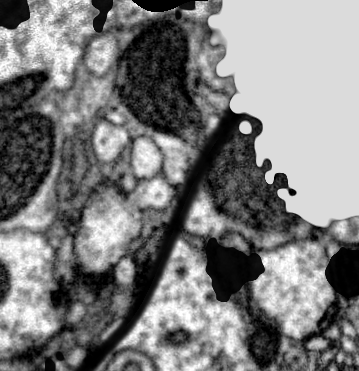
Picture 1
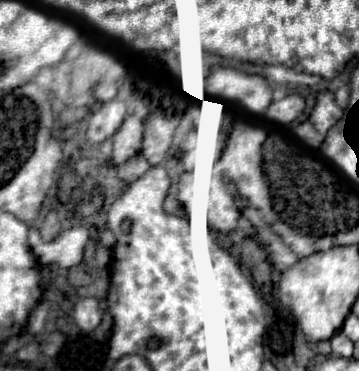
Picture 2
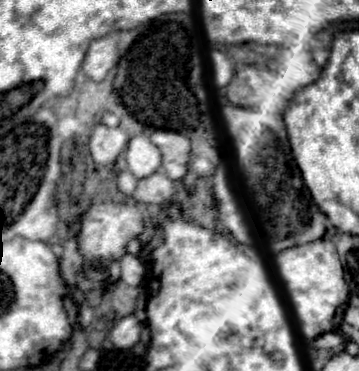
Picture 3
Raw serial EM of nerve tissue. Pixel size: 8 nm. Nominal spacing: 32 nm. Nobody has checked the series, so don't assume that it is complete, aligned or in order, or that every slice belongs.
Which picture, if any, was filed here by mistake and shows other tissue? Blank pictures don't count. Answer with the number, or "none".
none

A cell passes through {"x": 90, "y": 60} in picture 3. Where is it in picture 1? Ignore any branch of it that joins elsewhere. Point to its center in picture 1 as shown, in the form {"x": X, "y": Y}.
{"x": 103, "y": 52}

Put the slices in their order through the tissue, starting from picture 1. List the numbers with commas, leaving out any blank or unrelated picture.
1, 3, 2

